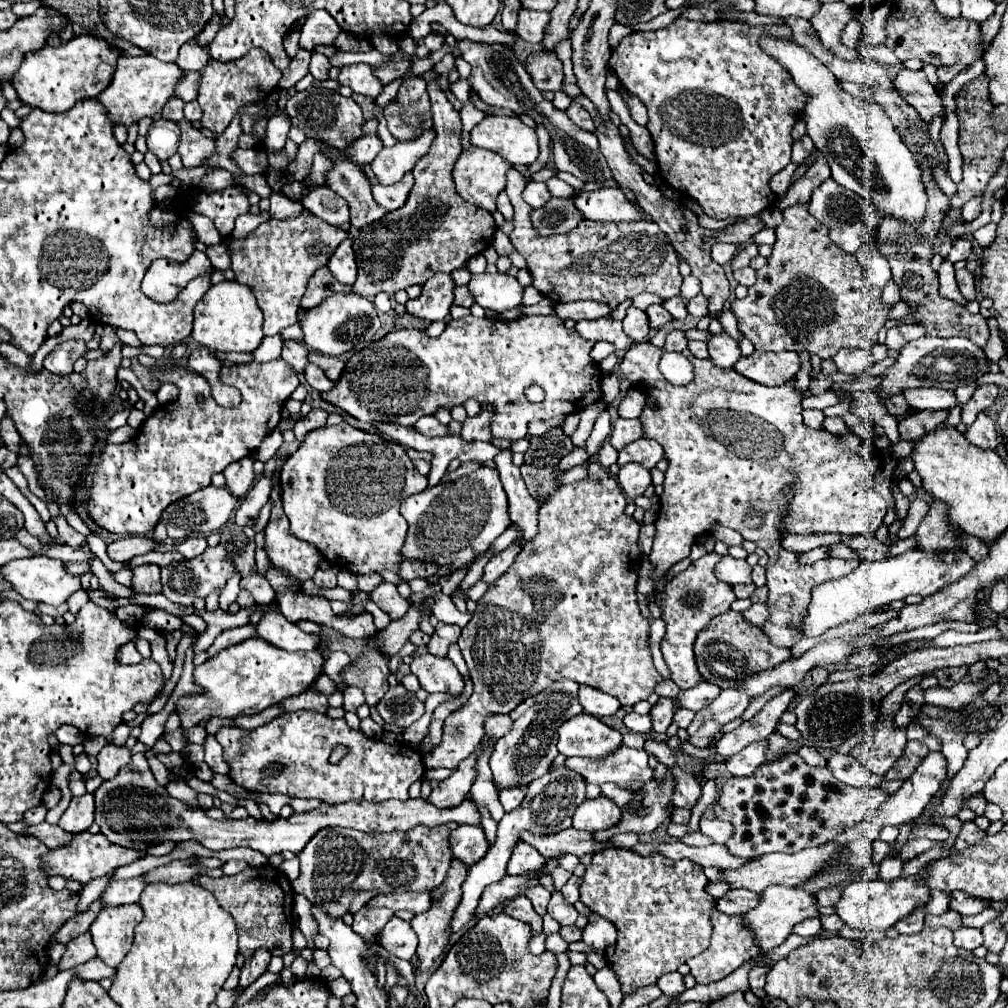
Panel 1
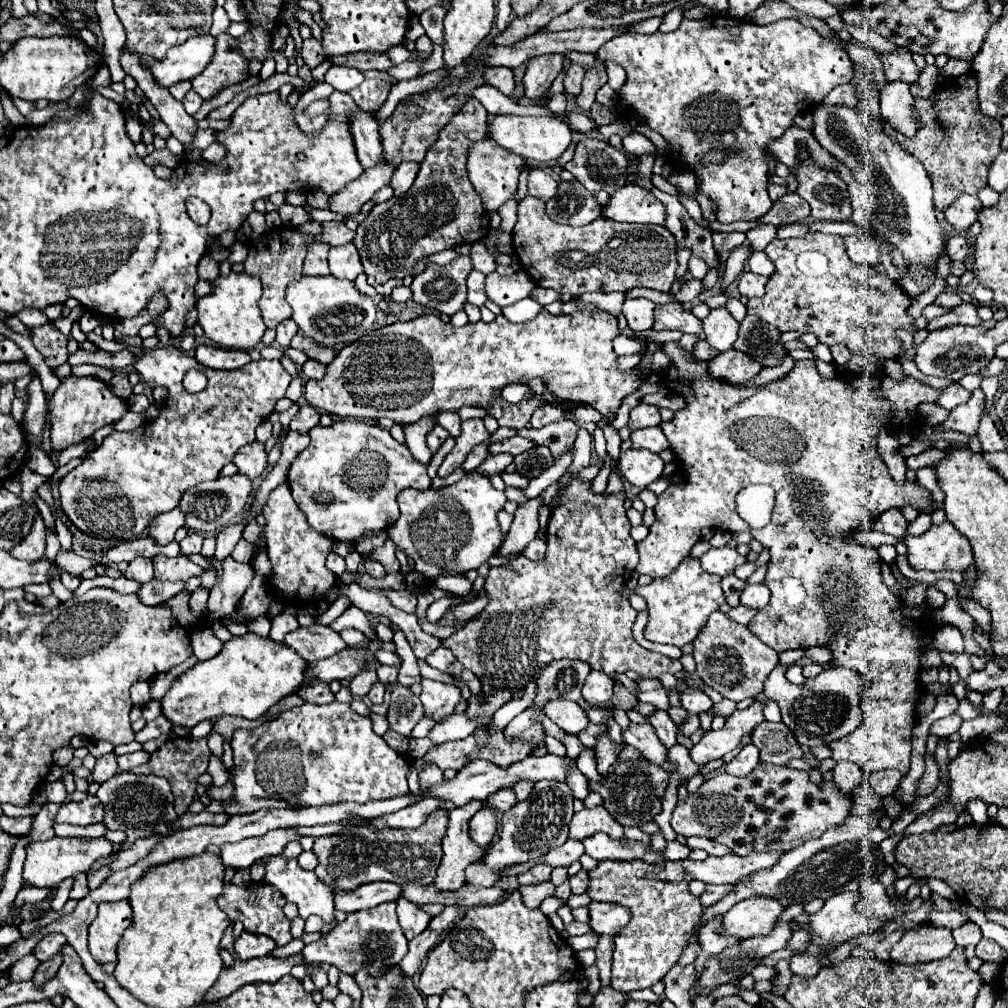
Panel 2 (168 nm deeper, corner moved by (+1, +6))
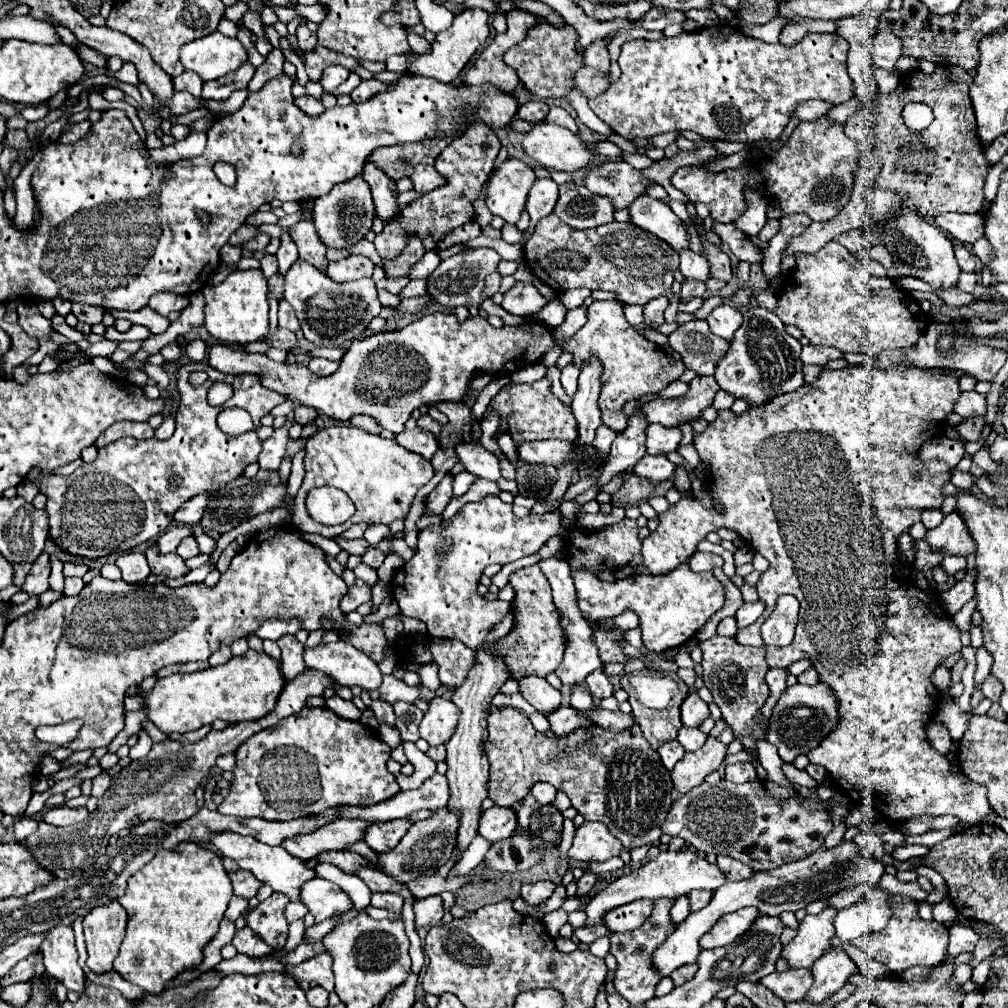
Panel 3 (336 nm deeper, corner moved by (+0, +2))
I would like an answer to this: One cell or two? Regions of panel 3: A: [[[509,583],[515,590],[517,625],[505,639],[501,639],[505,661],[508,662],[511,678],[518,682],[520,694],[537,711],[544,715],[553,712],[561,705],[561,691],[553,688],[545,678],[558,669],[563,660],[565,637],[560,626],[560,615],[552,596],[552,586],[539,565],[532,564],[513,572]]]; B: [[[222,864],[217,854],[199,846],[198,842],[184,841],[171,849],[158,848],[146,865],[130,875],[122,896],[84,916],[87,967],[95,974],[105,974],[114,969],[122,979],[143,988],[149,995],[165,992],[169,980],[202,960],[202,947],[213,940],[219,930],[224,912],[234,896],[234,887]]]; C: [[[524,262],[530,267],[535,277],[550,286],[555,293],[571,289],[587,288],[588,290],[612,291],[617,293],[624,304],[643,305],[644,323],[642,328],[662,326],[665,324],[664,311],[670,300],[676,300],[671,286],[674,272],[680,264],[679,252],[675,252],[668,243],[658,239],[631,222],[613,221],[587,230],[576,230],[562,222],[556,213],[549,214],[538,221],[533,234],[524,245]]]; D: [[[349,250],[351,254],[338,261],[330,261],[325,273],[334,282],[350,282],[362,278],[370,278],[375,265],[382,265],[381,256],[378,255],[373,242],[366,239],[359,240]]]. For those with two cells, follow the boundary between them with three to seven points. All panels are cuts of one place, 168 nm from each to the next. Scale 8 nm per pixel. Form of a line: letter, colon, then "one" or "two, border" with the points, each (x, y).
A: two, border (544, 677), (538, 676), (534, 672), (529, 672), (523, 673), (516, 680)
B: two, border (117, 900), (125, 911), (127, 920), (118, 952), (112, 960), (113, 968)
C: two, border (670, 299), (666, 295), (658, 295), (643, 305)
D: two, border (351, 255), (365, 255), (375, 264)

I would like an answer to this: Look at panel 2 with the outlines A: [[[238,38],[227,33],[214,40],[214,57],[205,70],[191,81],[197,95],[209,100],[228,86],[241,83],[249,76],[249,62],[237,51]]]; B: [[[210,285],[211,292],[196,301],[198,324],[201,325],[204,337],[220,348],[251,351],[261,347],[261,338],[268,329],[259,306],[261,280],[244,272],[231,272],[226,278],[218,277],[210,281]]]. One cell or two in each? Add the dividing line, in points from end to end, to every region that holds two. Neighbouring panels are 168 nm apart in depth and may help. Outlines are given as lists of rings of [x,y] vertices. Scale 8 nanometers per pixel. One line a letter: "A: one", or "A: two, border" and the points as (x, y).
A: one
B: one

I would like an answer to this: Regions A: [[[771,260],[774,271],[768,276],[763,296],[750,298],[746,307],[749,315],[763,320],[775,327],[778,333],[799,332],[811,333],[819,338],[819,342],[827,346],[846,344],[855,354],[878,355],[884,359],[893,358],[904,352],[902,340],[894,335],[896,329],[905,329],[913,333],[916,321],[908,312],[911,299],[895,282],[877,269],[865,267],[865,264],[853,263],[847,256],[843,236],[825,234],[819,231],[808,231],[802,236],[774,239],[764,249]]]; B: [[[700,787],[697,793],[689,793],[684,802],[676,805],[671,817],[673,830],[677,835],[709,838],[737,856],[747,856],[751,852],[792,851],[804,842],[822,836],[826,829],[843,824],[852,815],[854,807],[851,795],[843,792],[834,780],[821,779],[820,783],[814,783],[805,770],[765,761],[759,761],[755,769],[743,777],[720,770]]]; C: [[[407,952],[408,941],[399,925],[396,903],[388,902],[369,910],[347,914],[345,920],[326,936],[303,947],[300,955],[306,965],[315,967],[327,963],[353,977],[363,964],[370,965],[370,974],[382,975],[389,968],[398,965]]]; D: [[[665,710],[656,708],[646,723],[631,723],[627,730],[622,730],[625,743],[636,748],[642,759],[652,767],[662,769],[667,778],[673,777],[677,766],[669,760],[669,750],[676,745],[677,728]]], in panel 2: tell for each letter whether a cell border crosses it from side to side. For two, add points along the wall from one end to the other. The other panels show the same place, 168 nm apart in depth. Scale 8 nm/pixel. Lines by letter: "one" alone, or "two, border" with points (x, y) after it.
A: one
B: one
C: one
D: two, border (649, 721), (654, 733), (667, 749)

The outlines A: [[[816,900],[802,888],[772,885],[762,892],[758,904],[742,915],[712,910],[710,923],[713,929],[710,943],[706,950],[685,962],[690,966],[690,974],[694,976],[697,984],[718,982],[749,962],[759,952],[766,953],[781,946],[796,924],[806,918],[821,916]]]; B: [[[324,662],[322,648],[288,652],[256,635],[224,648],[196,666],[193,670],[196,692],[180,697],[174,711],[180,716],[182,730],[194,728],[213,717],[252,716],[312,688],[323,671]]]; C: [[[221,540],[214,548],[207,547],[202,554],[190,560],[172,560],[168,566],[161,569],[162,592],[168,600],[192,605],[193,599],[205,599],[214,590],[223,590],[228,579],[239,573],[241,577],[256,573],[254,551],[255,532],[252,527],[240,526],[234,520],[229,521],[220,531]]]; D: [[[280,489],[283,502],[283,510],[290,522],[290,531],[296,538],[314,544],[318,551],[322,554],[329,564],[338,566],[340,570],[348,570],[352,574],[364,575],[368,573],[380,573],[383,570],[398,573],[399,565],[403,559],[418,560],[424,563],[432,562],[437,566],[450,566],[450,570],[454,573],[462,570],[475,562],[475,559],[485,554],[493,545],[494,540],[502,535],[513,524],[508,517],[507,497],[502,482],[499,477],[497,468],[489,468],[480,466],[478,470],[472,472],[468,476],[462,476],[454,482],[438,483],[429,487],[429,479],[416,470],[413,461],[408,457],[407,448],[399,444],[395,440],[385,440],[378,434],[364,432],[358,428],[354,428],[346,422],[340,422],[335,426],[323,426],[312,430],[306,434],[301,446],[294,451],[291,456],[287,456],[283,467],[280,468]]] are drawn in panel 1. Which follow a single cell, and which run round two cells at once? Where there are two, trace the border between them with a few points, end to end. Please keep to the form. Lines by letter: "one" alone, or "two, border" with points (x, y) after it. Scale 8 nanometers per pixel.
A: two, border (741, 915), (742, 924), (750, 932), (753, 943), (760, 951)
B: one
C: one
D: two, border (429, 487), (406, 497), (399, 505), (399, 512), (408, 526), (400, 551), (403, 558)

